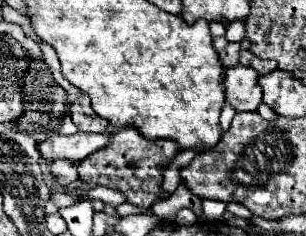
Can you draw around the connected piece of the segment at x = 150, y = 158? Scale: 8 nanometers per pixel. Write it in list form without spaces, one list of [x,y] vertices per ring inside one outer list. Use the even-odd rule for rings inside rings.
[[[123,127],[123,129],[117,129],[111,133],[111,139],[103,149],[81,159],[77,163],[77,171],[79,171],[79,179],[85,183],[119,189],[125,193],[125,197],[131,205],[151,207],[159,199],[163,171],[165,171],[167,163],[177,155],[177,151],[179,151],[177,143],[173,143],[169,139],[145,141],[145,137],[141,137],[141,133],[137,133],[137,129]]]

